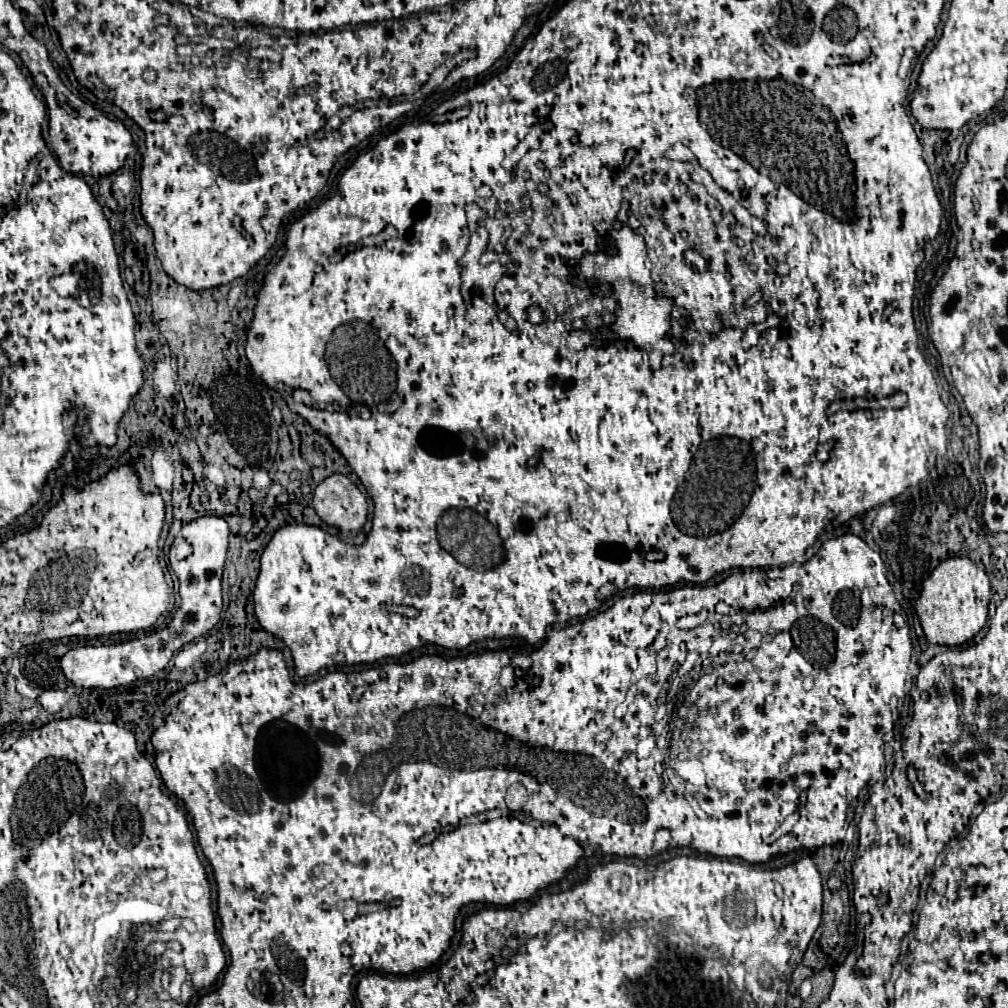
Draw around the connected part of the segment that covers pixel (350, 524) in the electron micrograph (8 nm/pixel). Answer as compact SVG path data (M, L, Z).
M334 474L334 476L326 478L324 482L320 482L316 486L312 506L314 506L316 514L320 516L320 520L324 524L338 528L342 534L358 534L364 528L364 524L366 524L366 516L368 516L366 496L356 488L356 484L352 484L342 474Z

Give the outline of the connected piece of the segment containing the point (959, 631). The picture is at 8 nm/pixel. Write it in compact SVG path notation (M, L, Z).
M970 558L944 560L922 584L922 592L916 600L916 614L930 644L962 646L972 640L986 624L990 602L990 580Z

